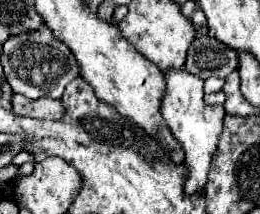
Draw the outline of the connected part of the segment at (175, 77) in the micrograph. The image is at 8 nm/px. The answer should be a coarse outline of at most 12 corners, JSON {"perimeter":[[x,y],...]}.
{"perimeter":[[165,71],[161,113],[185,149],[185,193],[203,191],[223,105],[203,79]]}

